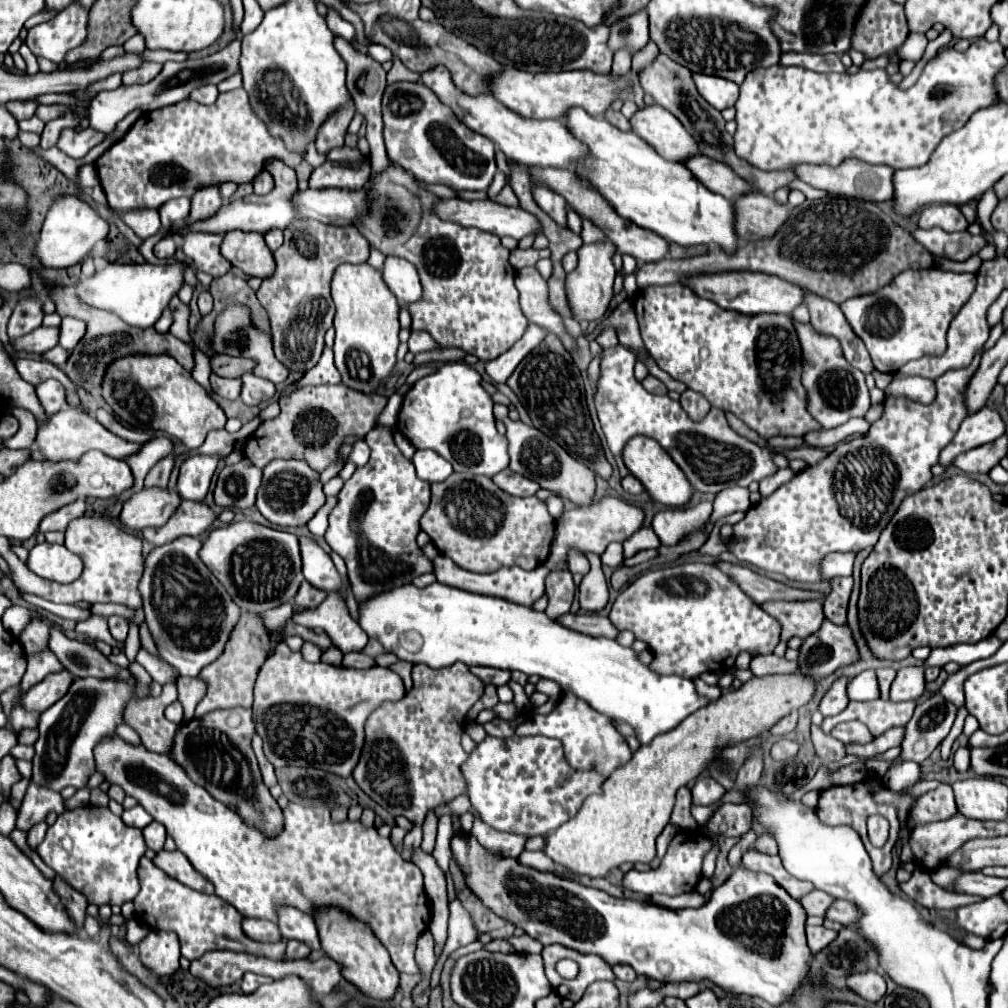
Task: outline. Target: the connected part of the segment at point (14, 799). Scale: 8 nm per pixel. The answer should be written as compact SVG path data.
M21 780L21 782L17 782L15 786L13 786L13 792L11 792L11 806L15 808L15 812L19 812L19 804L21 804L21 800L23 800L23 794L25 794L25 790L27 790L27 780Z

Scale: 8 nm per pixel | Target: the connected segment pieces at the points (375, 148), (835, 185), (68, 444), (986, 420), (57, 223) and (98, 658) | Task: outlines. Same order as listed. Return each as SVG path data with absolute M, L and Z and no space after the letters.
M335 38L335 48L339 52L339 56L345 60L347 64L347 90L357 106L357 112L361 112L367 120L367 142L371 146L371 172L379 172L385 170L389 164L387 152L385 152L385 144L383 144L383 116L381 116L381 98L385 92L385 70L381 68L379 62L375 62L371 56L367 54L359 54L351 48L349 42L345 42L343 38Z
M845 160L843 164L839 164L837 168L833 166L809 166L803 164L795 170L795 174L799 176L799 180L811 184L813 188L821 188L829 194L839 194L839 196L847 196L847 198L859 198L859 200L871 200L871 202L887 202L893 200L893 168L887 166L871 166L859 160Z
M63 408L55 414L51 414L45 422L41 422L37 426L37 436L35 436L35 444L39 446L41 454L47 460L77 460L81 454L97 448L103 454L111 456L111 458L123 458L123 456L131 456L133 452L139 450L139 444L127 442L115 434L111 434L105 426L101 426L91 414L87 412L75 412L71 408Z
M983 406L979 412L973 412L963 420L957 436L941 452L941 464L951 466L951 460L957 454L971 450L975 446L987 444L987 442L999 438L1003 432L1005 432L1005 424L1003 424L1001 416L995 410L989 410L987 406Z
M63 196L53 202L33 248L33 258L41 268L69 268L79 264L95 242L103 240L109 232L109 224L81 198Z
M49 628L49 648L57 654L61 664L73 674L73 676L93 676L93 678L107 678L107 676L119 676L135 686L135 678L129 670L119 668L111 664L95 646L77 642L67 638L59 628Z

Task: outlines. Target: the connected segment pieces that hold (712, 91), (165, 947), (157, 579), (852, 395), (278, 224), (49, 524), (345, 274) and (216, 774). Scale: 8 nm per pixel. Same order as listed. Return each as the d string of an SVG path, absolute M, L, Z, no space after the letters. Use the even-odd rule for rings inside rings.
M693 74L693 80L699 94L717 110L731 108L739 98L739 86L735 82L707 74Z
M149 930L139 942L139 958L157 976L169 976L179 970L179 938L175 932Z
M181 536L171 544L153 548L145 560L145 572L139 582L143 612L153 640L159 654L177 668L179 676L197 676L201 668L211 664L223 652L229 632L241 614L223 584L219 584L199 560L199 550L201 542L193 536Z
M795 322L795 328L803 348L803 386L809 394L807 408L813 418L819 420L823 428L835 428L839 424L845 424L849 418L865 416L871 408L865 376L845 360L841 344L833 336L819 336L811 324Z
M269 160L267 162L267 170L271 172L271 176L275 178L275 190L265 194L265 196L245 196L243 200L235 200L235 202L229 202L225 206L219 208L219 212L209 218L209 220L203 220L203 222L197 222L197 224L189 224L187 228L193 230L193 232L215 232L215 234L223 234L223 232L229 232L229 230L249 230L249 232L257 232L257 234L267 234L271 228L279 228L279 230L285 230L293 224L293 220L297 218L297 212L295 212L295 192L299 192L297 188L297 176L295 176L295 170L285 166L283 162L279 160Z
M77 500L73 504L63 506L59 512L53 512L49 516L43 518L43 522L39 524L41 532L65 532L67 524L79 516L85 514L87 508L87 500Z
M341 264L331 282L331 294L337 306L335 314L335 366L341 382L363 394L379 390L383 378L393 374L399 348L399 304L385 286L381 272L369 264Z
M245 708L215 710L203 718L183 722L175 734L171 758L185 768L187 776L207 788L211 796L229 804L241 818L257 826L265 834L275 834L283 826L283 814L269 788L261 780L257 758L251 750L251 736L255 734L253 714Z

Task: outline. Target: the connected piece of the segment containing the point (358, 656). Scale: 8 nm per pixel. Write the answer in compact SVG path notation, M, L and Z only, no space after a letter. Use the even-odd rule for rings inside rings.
M363 652L345 654L342 661L342 666L347 668L365 669L375 665L375 660Z

